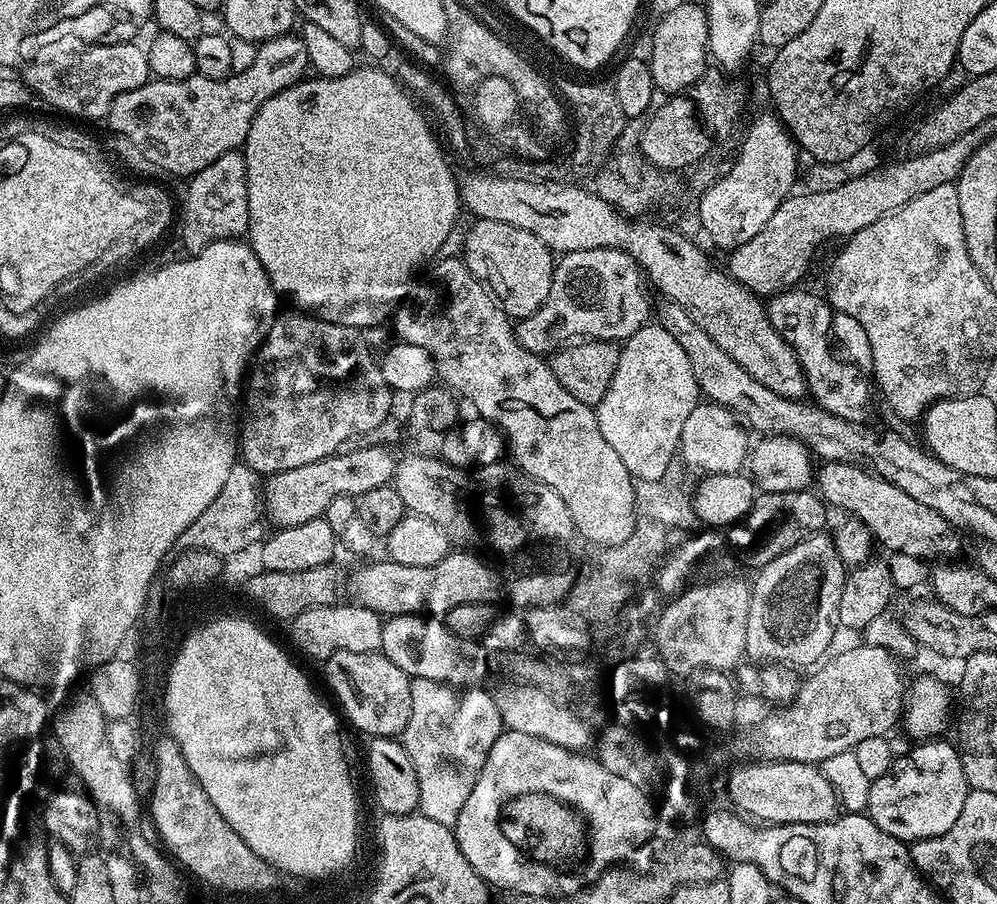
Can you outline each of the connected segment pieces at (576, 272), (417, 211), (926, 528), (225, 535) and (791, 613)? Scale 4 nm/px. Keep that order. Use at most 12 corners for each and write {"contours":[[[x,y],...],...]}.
{"contours":[[[622,250],[565,252],[546,302],[515,325],[539,357],[649,323]],[[395,75],[301,79],[242,151],[295,307],[384,324],[462,212]],[[829,460],[819,495],[901,557],[959,557],[938,510],[867,467]],[[237,462],[180,550],[231,558],[262,512],[257,473]],[[813,534],[755,573],[745,653],[815,665],[846,566]]]}

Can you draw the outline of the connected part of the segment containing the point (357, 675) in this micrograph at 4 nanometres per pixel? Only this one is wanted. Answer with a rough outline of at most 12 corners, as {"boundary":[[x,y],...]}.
{"boundary":[[338,650],[324,676],[368,738],[410,722],[412,680],[383,652]]}

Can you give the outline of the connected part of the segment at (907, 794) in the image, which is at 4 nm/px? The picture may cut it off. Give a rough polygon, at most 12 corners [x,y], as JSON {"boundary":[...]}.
{"boundary":[[955,743],[897,755],[866,815],[905,842],[938,838],[970,791]]}

